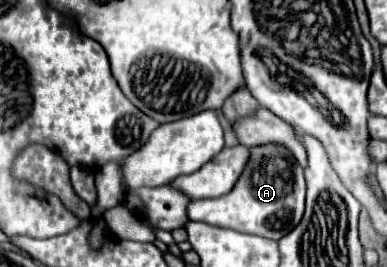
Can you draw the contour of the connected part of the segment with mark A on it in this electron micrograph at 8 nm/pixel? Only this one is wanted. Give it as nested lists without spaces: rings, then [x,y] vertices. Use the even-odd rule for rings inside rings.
[[[255,146],[249,148],[249,164],[241,172],[229,194],[209,200],[189,202],[189,220],[205,222],[219,228],[233,228],[263,238],[279,240],[289,234],[301,220],[305,210],[305,178],[299,162],[285,146]]]

